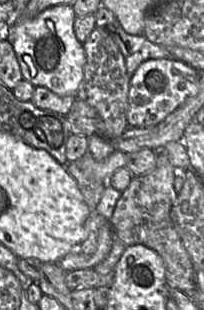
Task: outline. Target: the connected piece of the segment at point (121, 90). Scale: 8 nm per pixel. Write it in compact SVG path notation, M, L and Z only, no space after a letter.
M95 27L84 43L86 64L76 98L96 109L99 115L99 134L108 140L121 136L128 128L128 94L130 77L125 57L119 45L104 29Z

